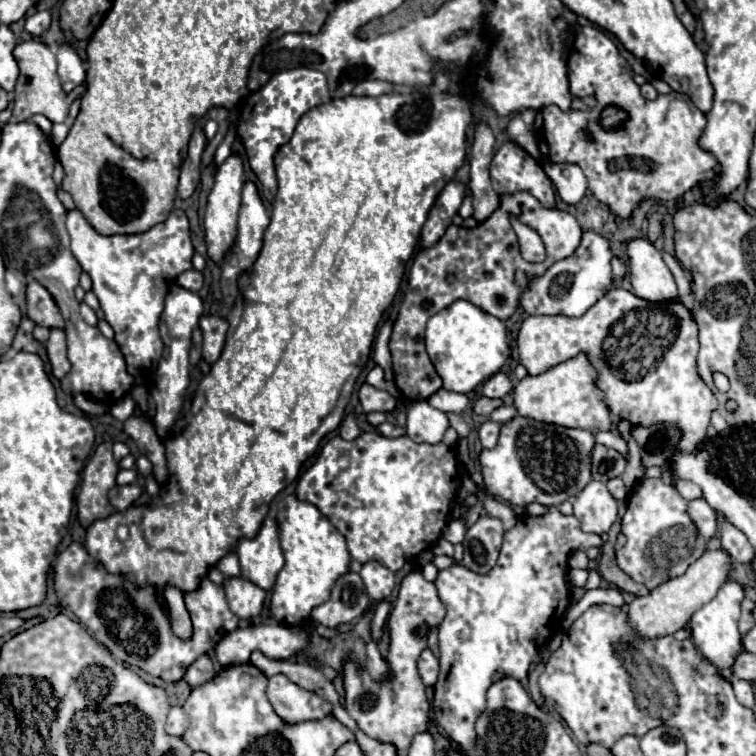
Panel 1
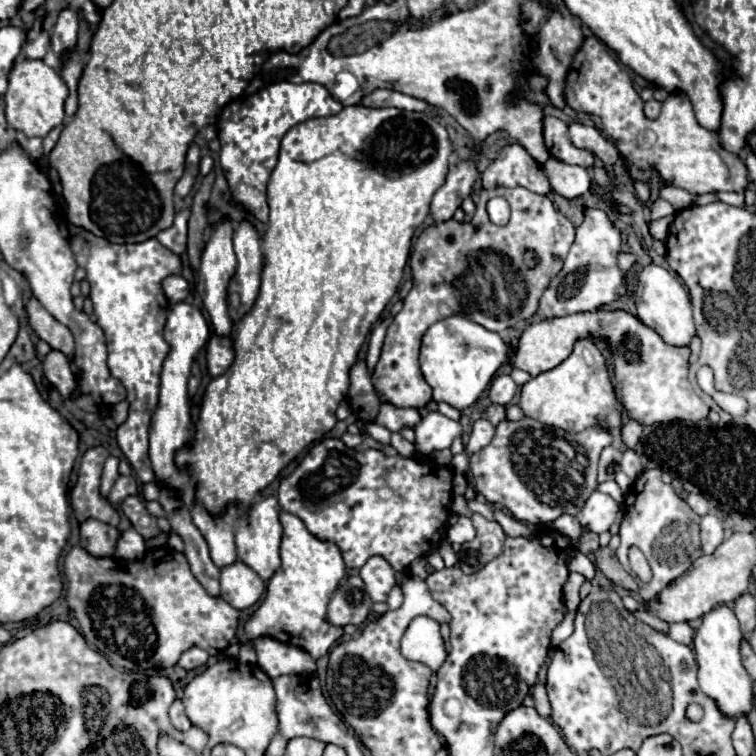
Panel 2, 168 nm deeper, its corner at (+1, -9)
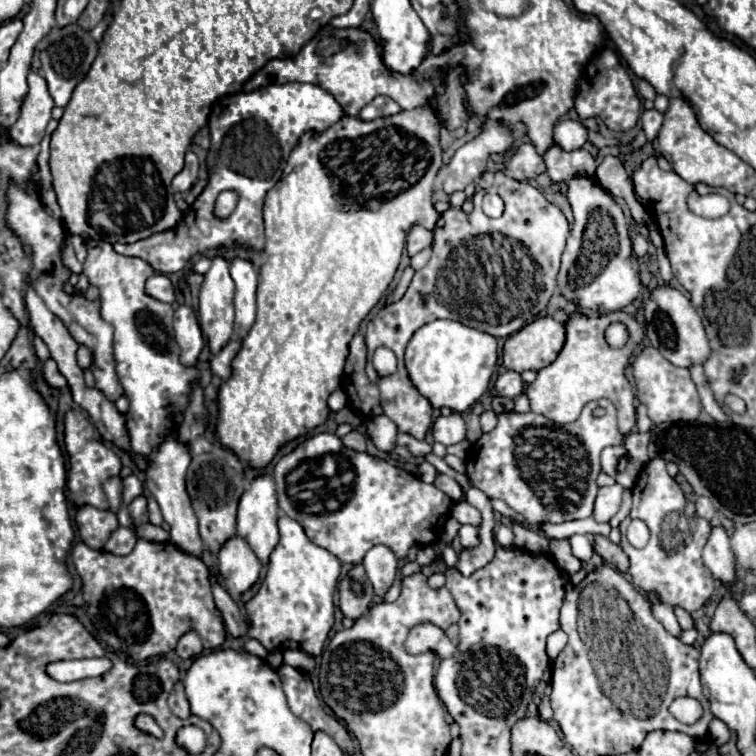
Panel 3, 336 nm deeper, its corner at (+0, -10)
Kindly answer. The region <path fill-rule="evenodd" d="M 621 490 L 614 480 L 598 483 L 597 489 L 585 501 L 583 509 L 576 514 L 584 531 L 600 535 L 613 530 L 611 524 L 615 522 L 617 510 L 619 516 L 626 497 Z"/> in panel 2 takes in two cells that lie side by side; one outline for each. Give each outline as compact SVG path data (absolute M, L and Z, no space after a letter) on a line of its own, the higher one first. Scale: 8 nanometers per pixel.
M609 480L608 482L598 483L597 490L599 492L603 492L605 494L608 494L615 500L615 502L618 502L620 506L623 506L626 494L624 494L619 488L619 484L615 482L614 480Z
M596 489L585 501L583 509L576 514L576 518L584 531L600 535L602 532L613 530L611 524L615 522L617 510L619 516L622 506L608 494Z

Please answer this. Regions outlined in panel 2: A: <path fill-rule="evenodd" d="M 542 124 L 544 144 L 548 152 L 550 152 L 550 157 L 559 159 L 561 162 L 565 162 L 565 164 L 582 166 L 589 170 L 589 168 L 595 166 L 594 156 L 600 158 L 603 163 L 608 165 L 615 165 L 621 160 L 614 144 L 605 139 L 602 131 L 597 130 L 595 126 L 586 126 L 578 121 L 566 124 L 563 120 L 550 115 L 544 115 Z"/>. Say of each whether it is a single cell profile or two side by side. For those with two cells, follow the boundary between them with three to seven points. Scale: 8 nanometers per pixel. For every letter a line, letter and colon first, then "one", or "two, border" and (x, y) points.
A: two, border (566, 124), (568, 139), (577, 147), (586, 149), (594, 155)

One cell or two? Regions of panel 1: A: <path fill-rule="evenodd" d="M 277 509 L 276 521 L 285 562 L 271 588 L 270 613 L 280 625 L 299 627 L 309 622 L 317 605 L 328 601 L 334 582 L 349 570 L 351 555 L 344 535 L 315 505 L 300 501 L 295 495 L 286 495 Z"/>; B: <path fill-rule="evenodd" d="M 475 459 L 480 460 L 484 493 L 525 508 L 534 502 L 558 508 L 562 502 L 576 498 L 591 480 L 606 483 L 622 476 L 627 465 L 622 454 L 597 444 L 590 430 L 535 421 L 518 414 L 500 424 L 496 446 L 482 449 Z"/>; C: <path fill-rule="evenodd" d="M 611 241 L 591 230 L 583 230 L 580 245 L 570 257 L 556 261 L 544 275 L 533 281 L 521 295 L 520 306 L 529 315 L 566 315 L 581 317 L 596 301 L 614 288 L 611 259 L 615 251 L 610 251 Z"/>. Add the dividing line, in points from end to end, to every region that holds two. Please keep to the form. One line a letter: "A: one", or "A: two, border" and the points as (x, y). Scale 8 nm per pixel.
A: one
B: two, border (597, 444), (591, 451), (590, 474), (593, 479)
C: one

